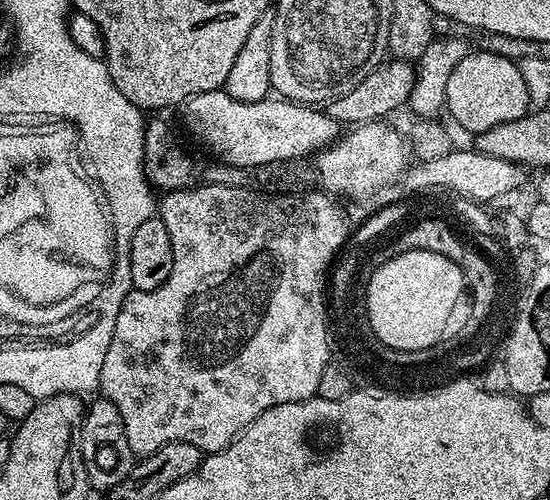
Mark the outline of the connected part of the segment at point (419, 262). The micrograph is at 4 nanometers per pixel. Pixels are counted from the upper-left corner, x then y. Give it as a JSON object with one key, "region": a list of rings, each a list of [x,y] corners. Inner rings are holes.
{"region":[[[409,250],[405,254],[397,254],[391,264],[375,276],[370,287],[371,319],[376,332],[388,344],[398,345],[401,351],[421,351],[433,347],[443,339],[442,330],[453,306],[457,306],[459,288],[459,271],[453,260],[441,254],[429,254],[429,250]]]}

